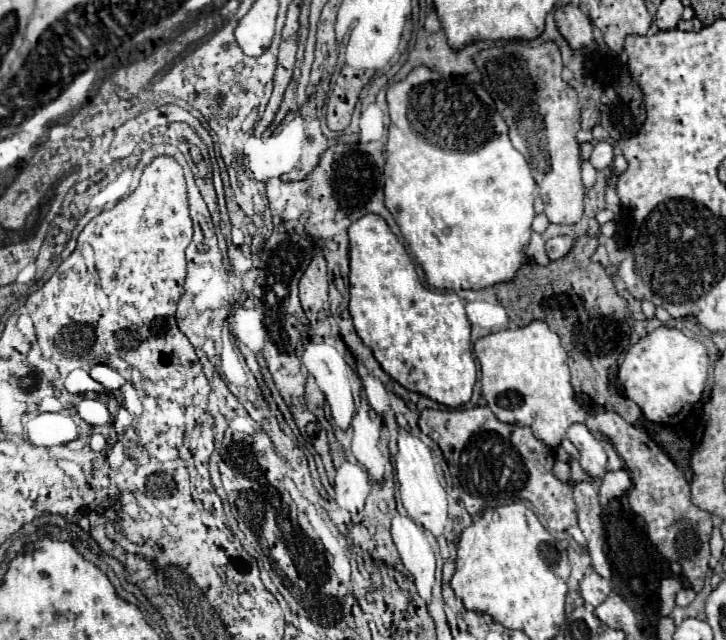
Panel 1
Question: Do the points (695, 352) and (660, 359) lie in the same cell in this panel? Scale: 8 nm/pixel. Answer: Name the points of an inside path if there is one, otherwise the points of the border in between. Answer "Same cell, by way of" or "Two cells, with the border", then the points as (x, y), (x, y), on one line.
Same cell, by way of (678, 352)

